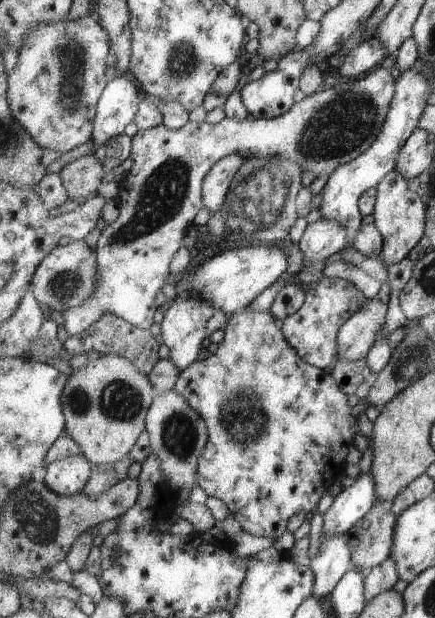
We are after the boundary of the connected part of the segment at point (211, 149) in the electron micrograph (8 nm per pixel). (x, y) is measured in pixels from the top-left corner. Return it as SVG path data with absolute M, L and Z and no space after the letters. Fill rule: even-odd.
M379 67L367 76L361 77L361 79L353 79L349 81L343 80L339 85L331 87L331 89L325 89L325 91L320 90L317 94L307 96L299 103L295 103L288 113L285 113L280 117L275 117L274 119L261 119L261 117L259 117L238 121L237 119L227 117L224 121L221 121L221 123L217 123L217 125L213 125L213 123L203 120L201 123L189 121L182 129L171 129L171 127L167 127L167 125L164 124L155 127L154 129L139 129L139 131L132 137L133 151L131 151L131 158L133 159L134 165L126 178L119 181L119 193L115 198L120 214L112 224L108 225L102 231L101 238L96 246L99 265L99 279L97 279L97 285L99 285L99 287L97 287L97 291L93 293L93 297L89 297L83 305L70 308L63 313L65 320L63 327L68 335L70 337L78 336L83 333L83 331L89 330L93 324L99 321L99 319L102 319L107 313L119 315L119 317L125 319L128 323L131 323L131 325L135 325L135 327L142 329L149 330L149 327L155 323L155 321L153 321L153 317L157 315L157 307L159 307L157 306L157 295L159 295L159 291L161 292L161 289L163 289L163 285L167 284L165 281L167 281L167 275L169 275L169 271L171 271L171 265L168 265L168 263L173 261L175 253L183 247L183 239L185 239L185 235L187 235L187 229L194 225L193 221L195 221L195 217L199 215L199 211L201 211L204 207L203 183L205 177L207 177L207 175L211 172L211 167L213 167L215 163L218 163L221 159L223 159L223 157L227 157L227 155L230 155L231 153L238 152L242 152L243 157L246 159L249 156L267 159L267 157L275 157L275 155L277 155L277 157L281 157L281 159L287 159L287 161L295 161L295 163L299 163L299 165L303 167L303 170L311 171L315 178L323 177L323 175L325 175L325 177L330 177L341 165L346 165L349 161L353 161L353 159L356 159L359 155L363 155L365 151L369 151L369 149L373 147L373 143L377 141L377 135L379 135L379 133L381 133L381 129L383 129L383 123L385 123L385 119L389 114L389 109L391 109L391 101L394 101L396 93L395 85L396 81L393 79L391 71L388 71L383 67Z

